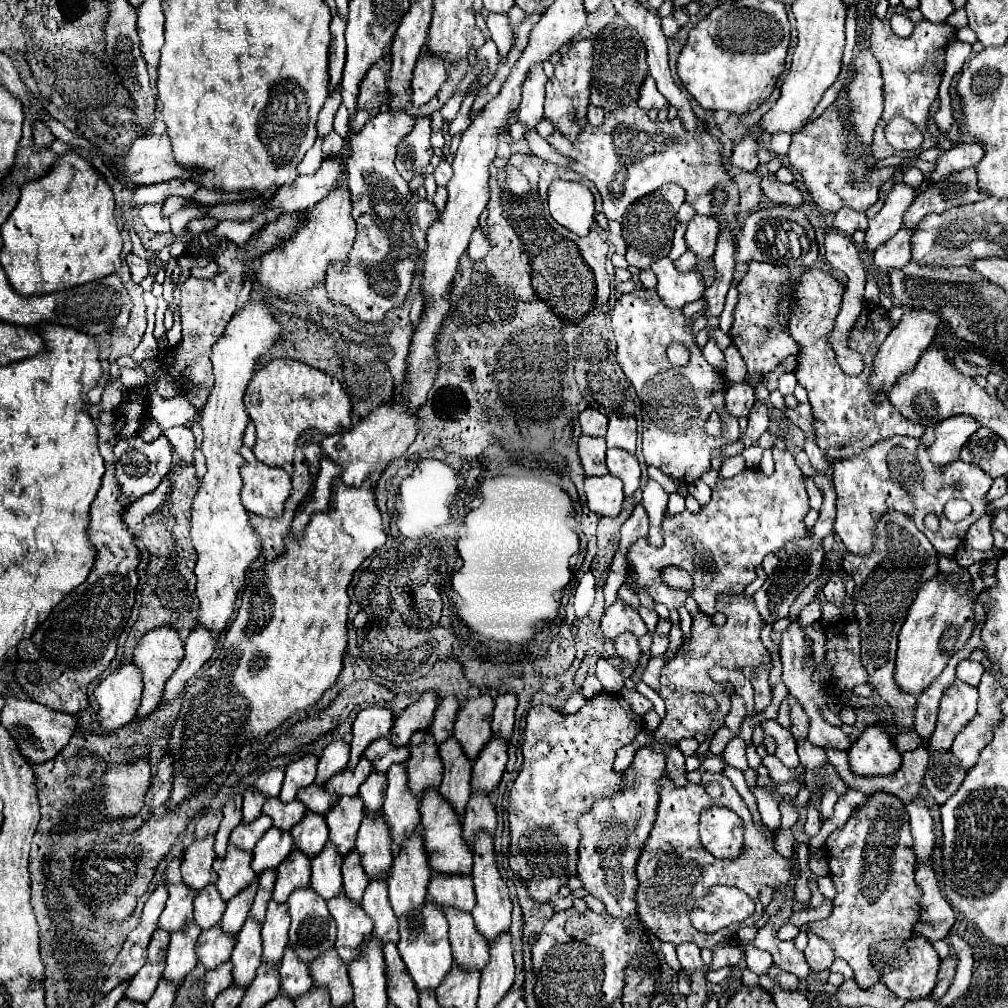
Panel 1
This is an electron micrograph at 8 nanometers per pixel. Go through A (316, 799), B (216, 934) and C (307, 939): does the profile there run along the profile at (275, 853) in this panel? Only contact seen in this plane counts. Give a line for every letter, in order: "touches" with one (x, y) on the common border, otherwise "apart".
A: apart
B: apart
C: apart

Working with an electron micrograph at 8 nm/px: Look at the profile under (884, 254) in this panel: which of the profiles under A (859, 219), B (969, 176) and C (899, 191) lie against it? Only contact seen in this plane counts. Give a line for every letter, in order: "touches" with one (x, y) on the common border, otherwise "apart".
A: apart
B: touches (908, 227)
C: touches (887, 238)

